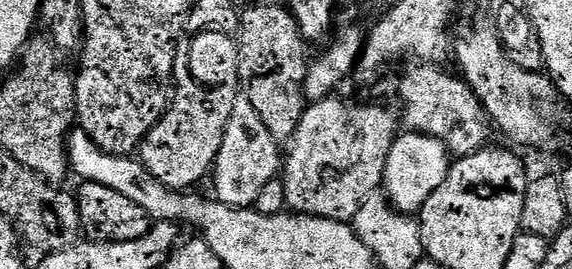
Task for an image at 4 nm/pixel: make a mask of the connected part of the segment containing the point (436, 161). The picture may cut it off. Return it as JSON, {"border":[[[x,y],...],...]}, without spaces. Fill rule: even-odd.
{"border":[[[399,133],[388,152],[386,171],[382,177],[384,194],[390,205],[401,214],[417,215],[422,205],[444,184],[452,165],[452,155],[446,146],[427,134]]]}

